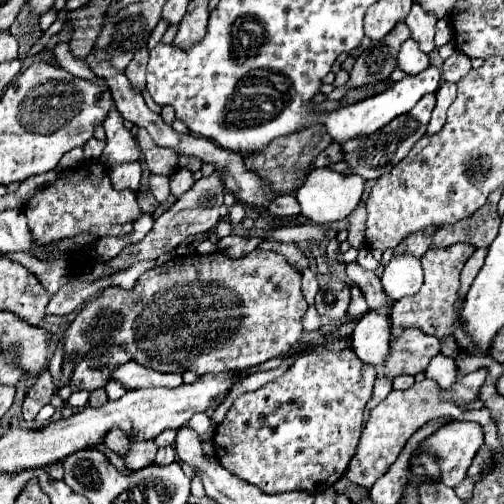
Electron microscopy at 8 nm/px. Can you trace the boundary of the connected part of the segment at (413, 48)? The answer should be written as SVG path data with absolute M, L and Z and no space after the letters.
M408 38L398 54L398 68L408 74L420 74L426 66L430 66L430 56L424 54L412 38Z

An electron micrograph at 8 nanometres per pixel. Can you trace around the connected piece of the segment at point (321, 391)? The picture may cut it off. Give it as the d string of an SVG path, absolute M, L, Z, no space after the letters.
M352 348L340 352L306 352L296 358L284 376L264 384L256 392L242 394L234 400L214 434L216 458L226 470L258 486L266 494L280 494L290 490L320 494L332 488L348 468L362 432L362 416L366 402L372 396L374 382L376 368L362 362Z

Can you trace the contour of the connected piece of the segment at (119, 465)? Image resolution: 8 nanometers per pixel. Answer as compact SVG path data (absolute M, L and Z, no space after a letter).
M103 443L99 444L98 446L95 446L95 448L100 450L101 452L104 452L104 454L108 456L110 463L112 463L118 469L118 471L126 474L131 474L133 472L132 470L126 468L122 458L118 457L114 452L108 449Z

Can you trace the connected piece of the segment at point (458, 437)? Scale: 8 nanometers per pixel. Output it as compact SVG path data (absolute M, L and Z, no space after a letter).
M450 422L428 436L420 448L430 450L442 468L442 482L456 486L468 472L472 458L484 442L484 430L476 422Z

